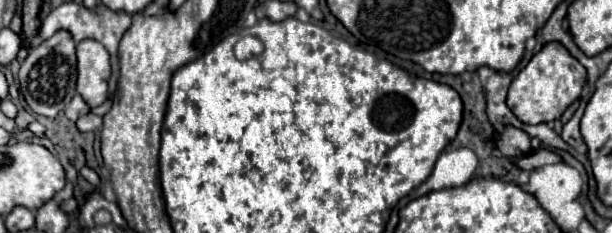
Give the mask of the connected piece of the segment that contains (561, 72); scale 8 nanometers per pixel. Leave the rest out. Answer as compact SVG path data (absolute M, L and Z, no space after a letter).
M546 43L512 79L508 89L508 105L522 123L536 125L556 121L580 97L584 83L586 69L568 53L568 49L562 43Z

